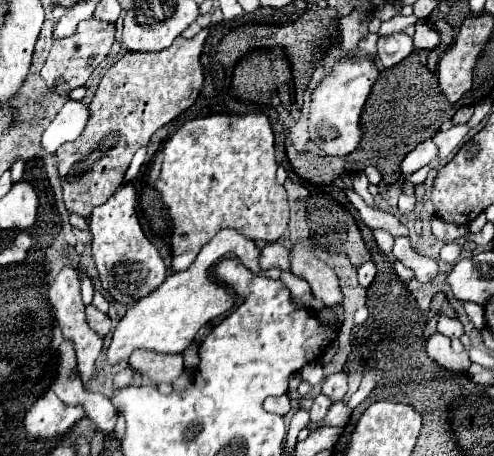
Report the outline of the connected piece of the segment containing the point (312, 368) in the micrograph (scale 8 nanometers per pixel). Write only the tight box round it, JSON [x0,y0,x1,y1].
[300,361,324,387]

